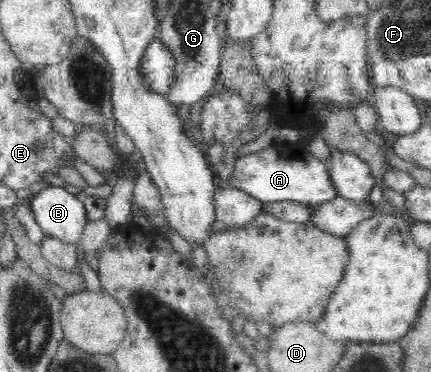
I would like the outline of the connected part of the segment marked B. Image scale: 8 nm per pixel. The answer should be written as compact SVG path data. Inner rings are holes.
M48 186L41 190L36 196L27 201L33 210L36 222L40 225L45 236L60 239L65 243L77 244L87 226L88 219L83 198L72 195L64 187Z

